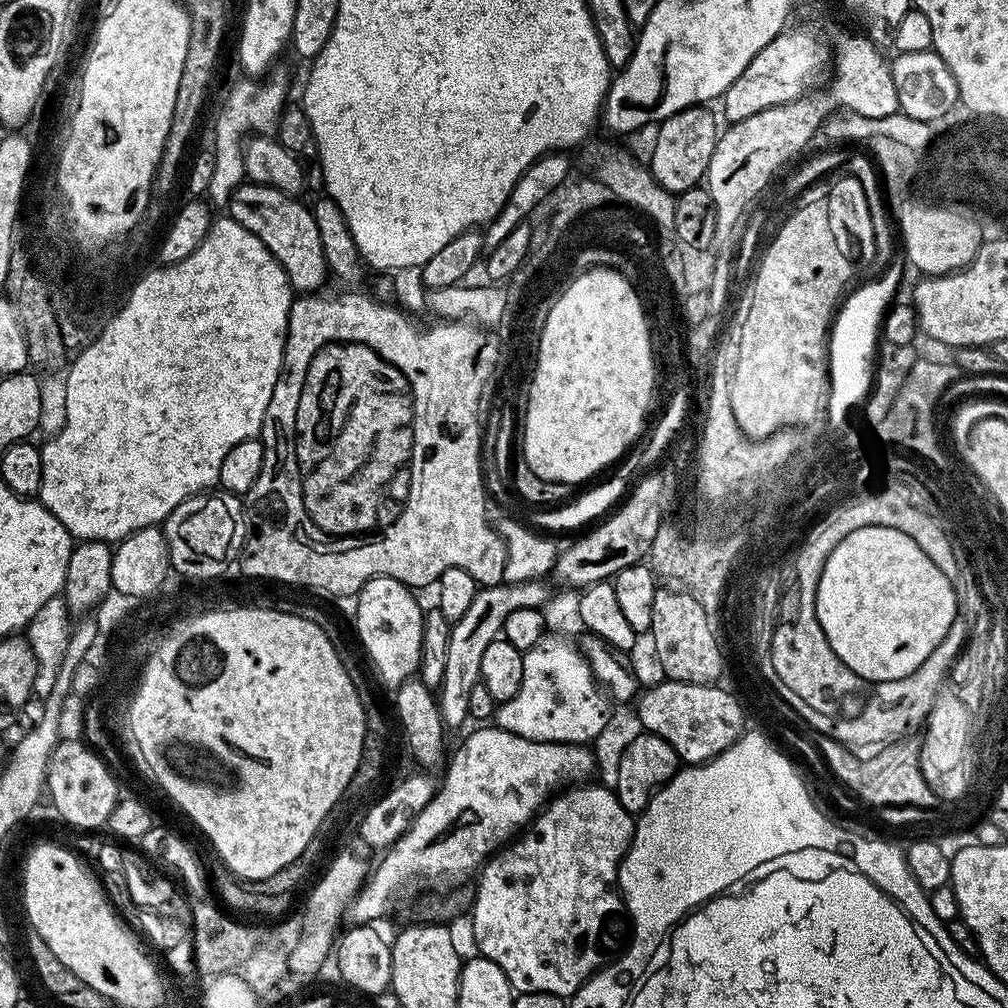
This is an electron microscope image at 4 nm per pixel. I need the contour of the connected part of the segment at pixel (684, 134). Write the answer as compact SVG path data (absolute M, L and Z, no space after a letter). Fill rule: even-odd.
M693 106L659 121L655 129L656 141L652 144L650 171L653 181L664 187L665 193L679 194L697 187L707 177L710 158L714 158L718 128L711 107Z

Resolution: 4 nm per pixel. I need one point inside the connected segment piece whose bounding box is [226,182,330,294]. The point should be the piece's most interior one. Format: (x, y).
(287, 228)

